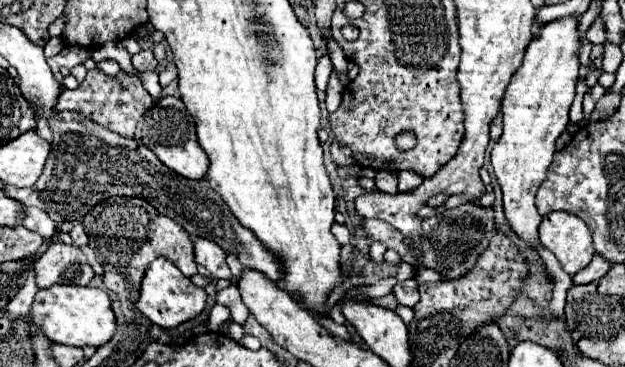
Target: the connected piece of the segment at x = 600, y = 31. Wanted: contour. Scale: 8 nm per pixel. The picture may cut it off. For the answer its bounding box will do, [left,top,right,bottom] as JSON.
[586,16,606,44]

